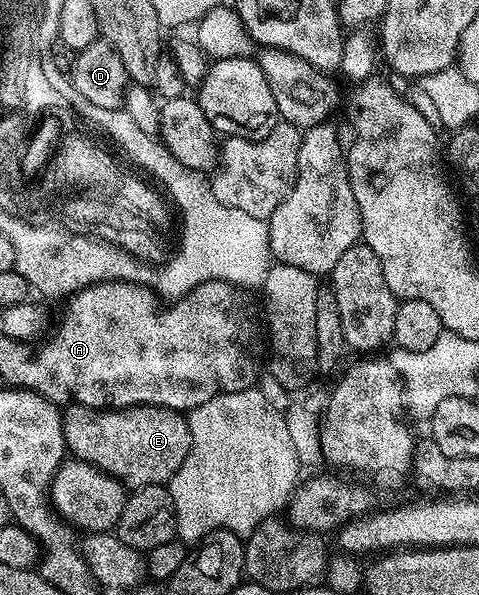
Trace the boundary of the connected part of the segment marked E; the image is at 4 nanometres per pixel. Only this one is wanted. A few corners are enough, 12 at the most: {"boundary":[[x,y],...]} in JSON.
{"boundary":[[160,405],[62,410],[63,443],[124,487],[167,485],[191,450]]}

